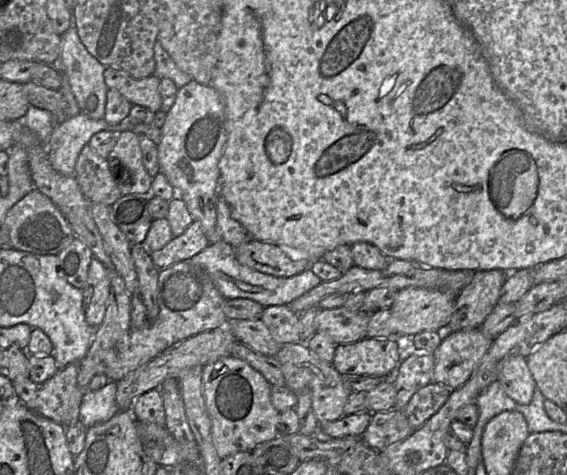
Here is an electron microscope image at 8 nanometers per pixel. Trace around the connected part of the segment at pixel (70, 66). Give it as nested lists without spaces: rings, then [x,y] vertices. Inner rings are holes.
[[[74,16],[71,18],[71,23],[67,31],[61,35],[60,67],[61,72],[64,74],[59,91],[63,94],[68,103],[67,117],[72,118],[83,113],[92,119],[104,119],[107,90],[109,89],[104,79],[106,67],[93,57],[81,42]],[[91,95],[96,95],[98,99],[97,106],[93,111],[86,109],[87,99]]]

